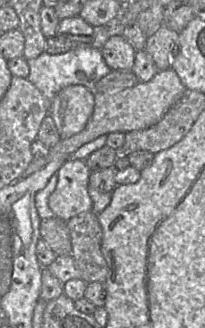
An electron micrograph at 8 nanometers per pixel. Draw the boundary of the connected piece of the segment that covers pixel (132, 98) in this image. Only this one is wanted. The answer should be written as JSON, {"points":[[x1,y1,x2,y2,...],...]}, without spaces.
{"points":[[170,67,166,70,159,71,148,82,139,82,133,87,114,92,96,92,94,111,86,127,72,137,61,139,55,146,49,148,47,155,34,157,33,161,22,173,21,178,28,177,43,169,55,159,69,159,81,146,102,135,108,135,112,132,128,133,147,129,157,124,167,111,181,98,185,90,186,87,182,84,179,76]]}

